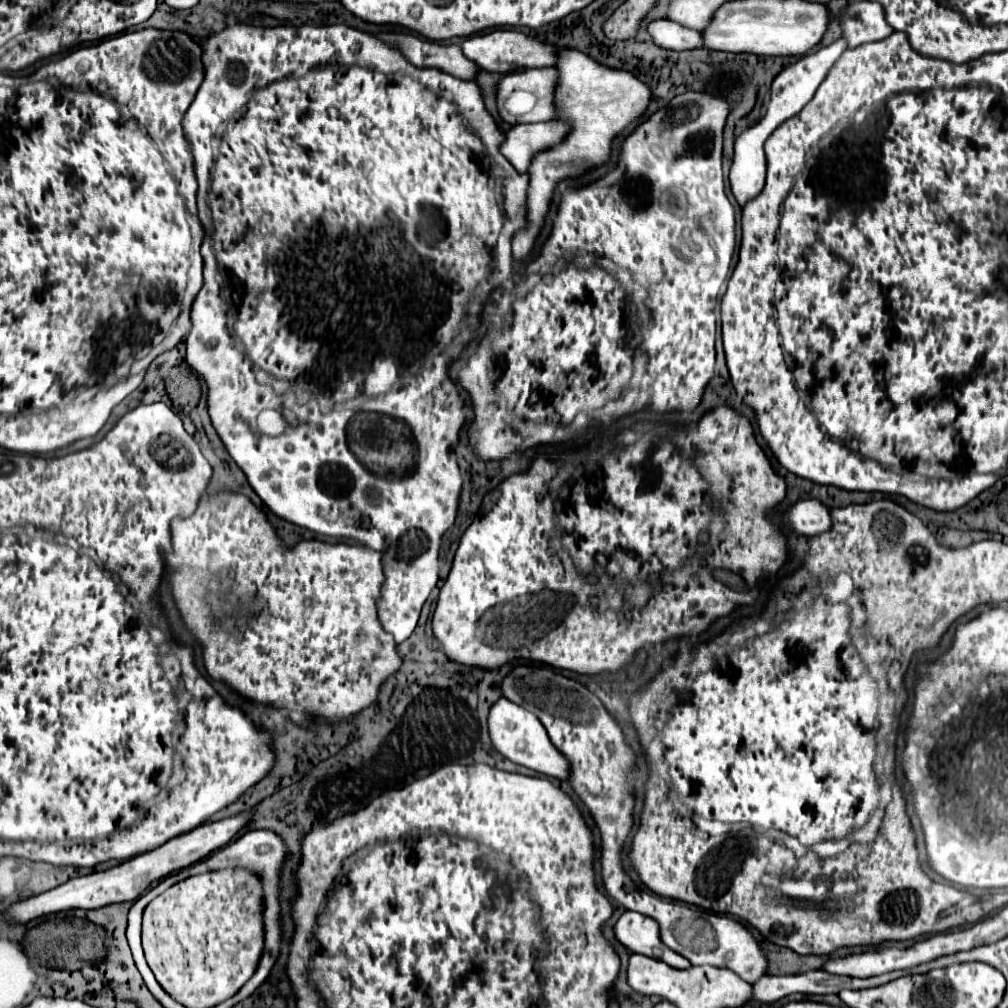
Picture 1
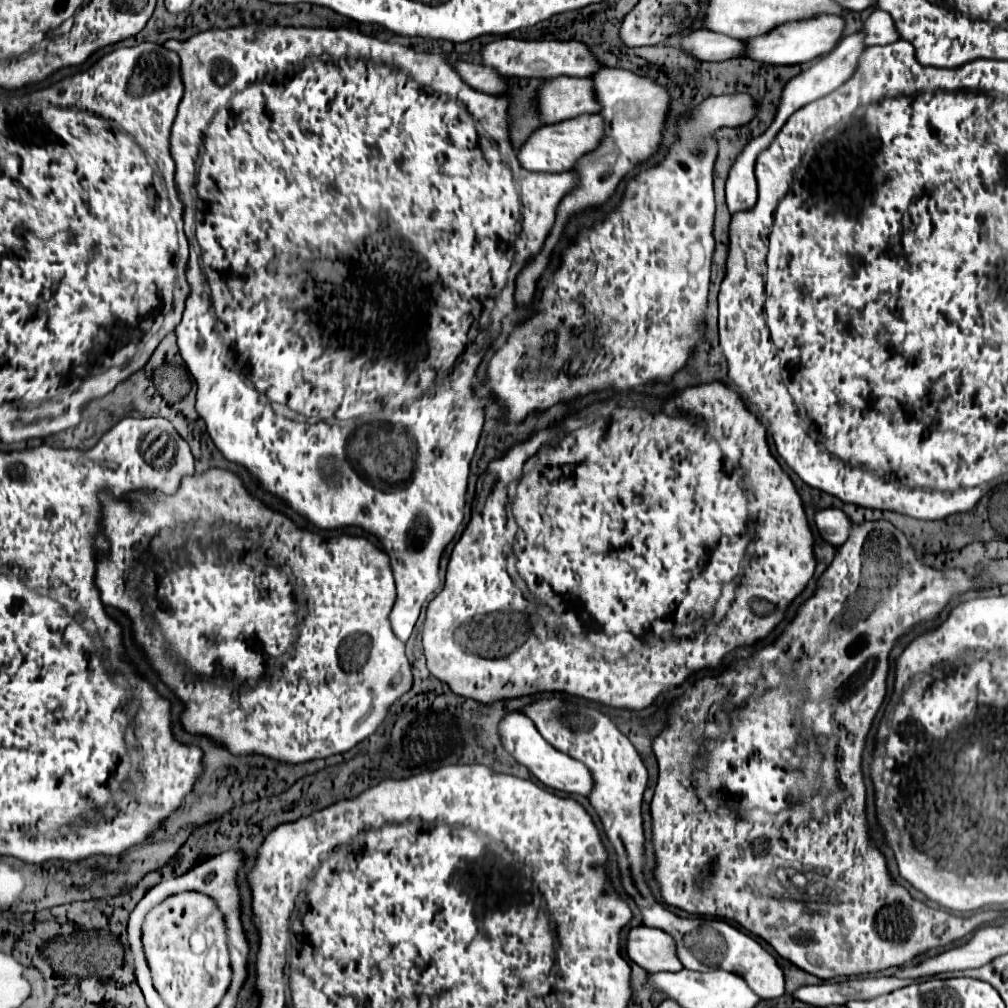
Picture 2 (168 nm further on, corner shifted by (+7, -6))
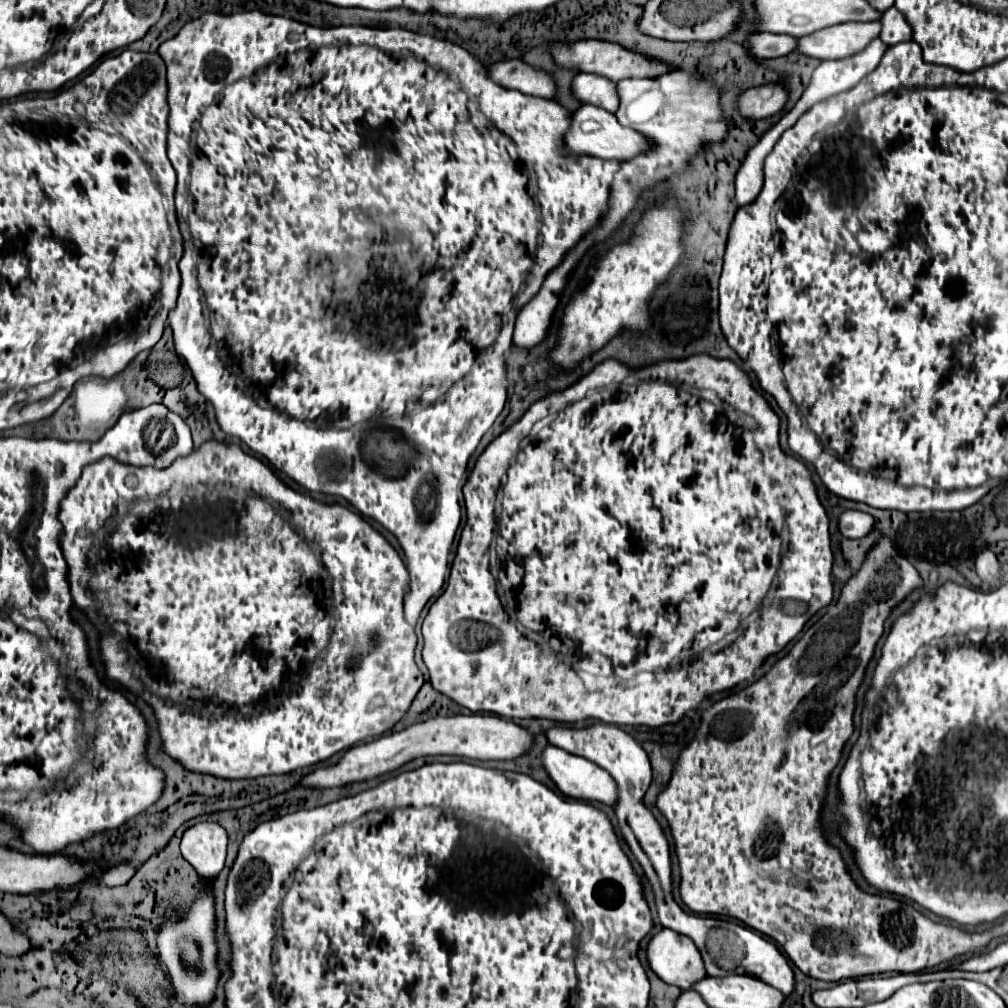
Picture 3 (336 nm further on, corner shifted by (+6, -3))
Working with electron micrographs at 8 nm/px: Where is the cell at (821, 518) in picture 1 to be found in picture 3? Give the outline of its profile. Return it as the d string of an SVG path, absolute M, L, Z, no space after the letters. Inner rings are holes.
M844 511L840 515L840 533L850 539L866 537L874 527L874 517L862 511Z

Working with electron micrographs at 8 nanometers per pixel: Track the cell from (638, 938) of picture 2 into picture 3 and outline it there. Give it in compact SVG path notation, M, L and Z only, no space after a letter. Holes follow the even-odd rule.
M662 929L660 933L656 933L652 937L652 941L648 943L648 963L650 969L668 985L676 985L682 991L692 989L700 979L706 977L706 969L704 969L704 961L700 957L700 951L696 949L696 945L692 943L692 939L674 933L670 929Z

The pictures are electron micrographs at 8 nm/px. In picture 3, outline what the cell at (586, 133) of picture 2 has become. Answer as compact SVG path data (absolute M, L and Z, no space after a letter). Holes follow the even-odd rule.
M582 105L572 117L572 125L570 125L570 131L566 133L564 147L570 153L594 155L594 157L600 157L600 159L628 161L628 159L634 159L634 157L650 151L650 139L644 137L642 133L630 129L630 127L622 127L616 121L614 113L608 113L606 109L600 109L596 105ZM584 129L588 129L588 131L584 131Z

